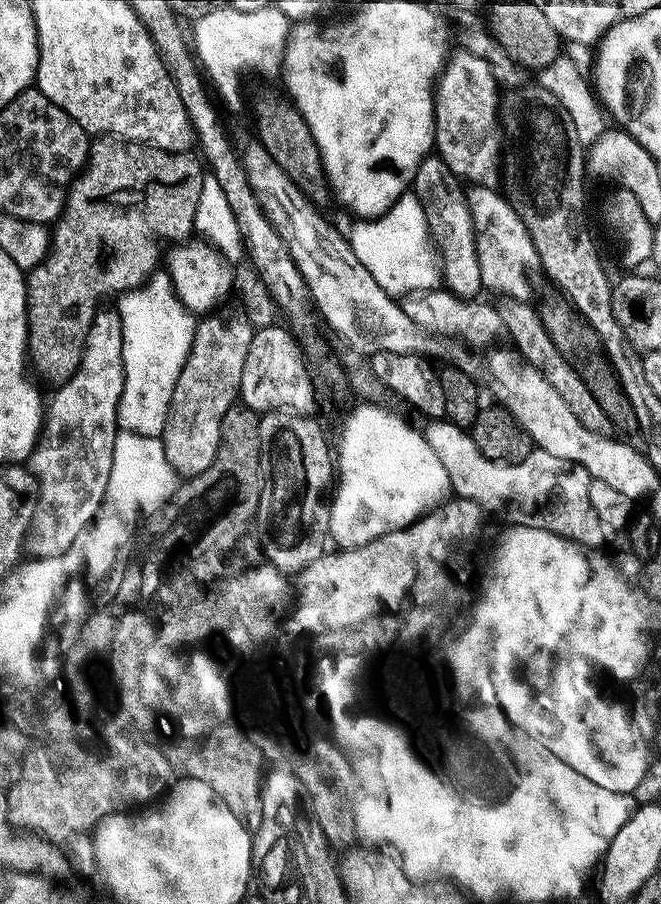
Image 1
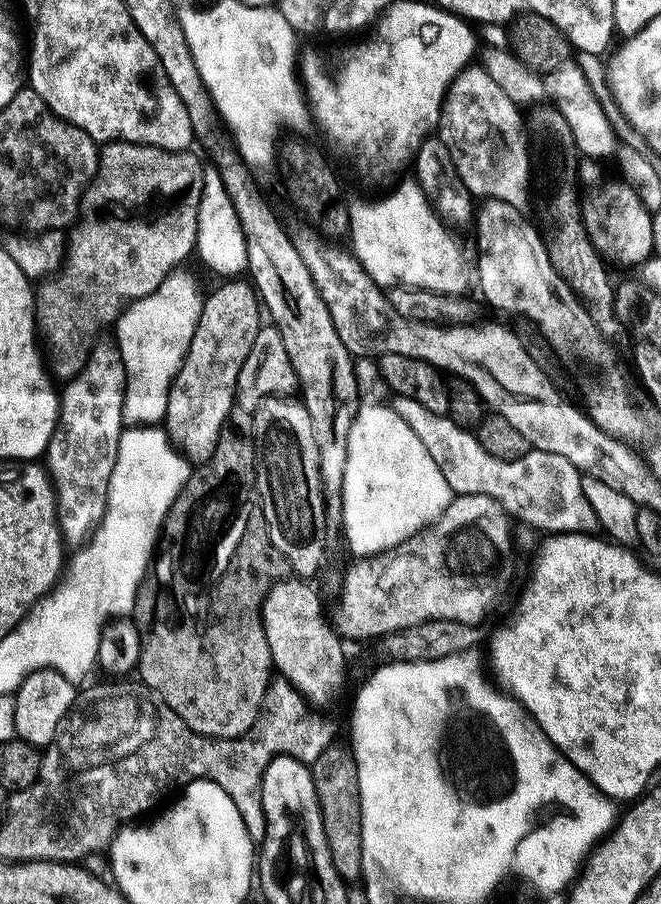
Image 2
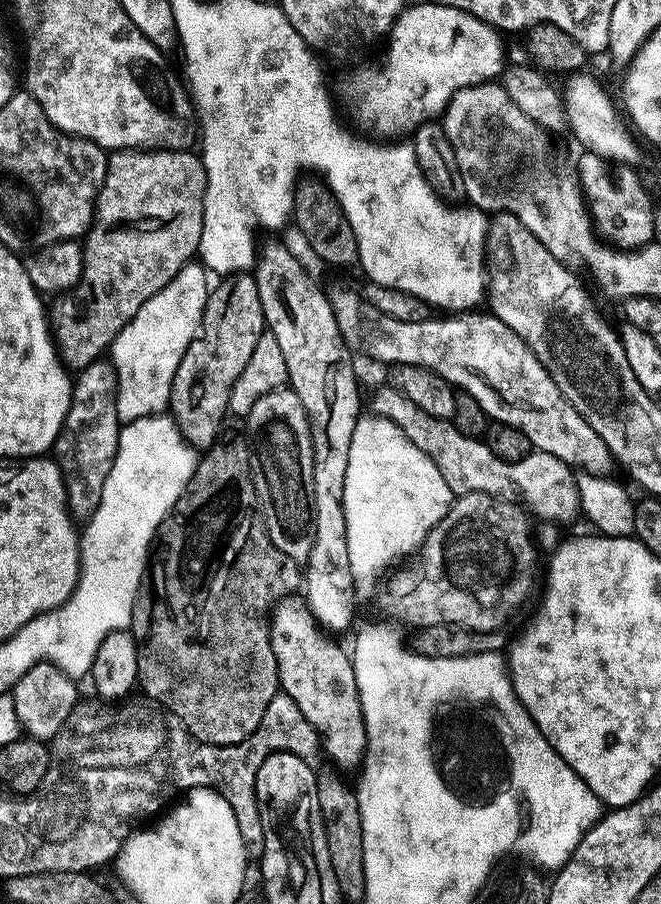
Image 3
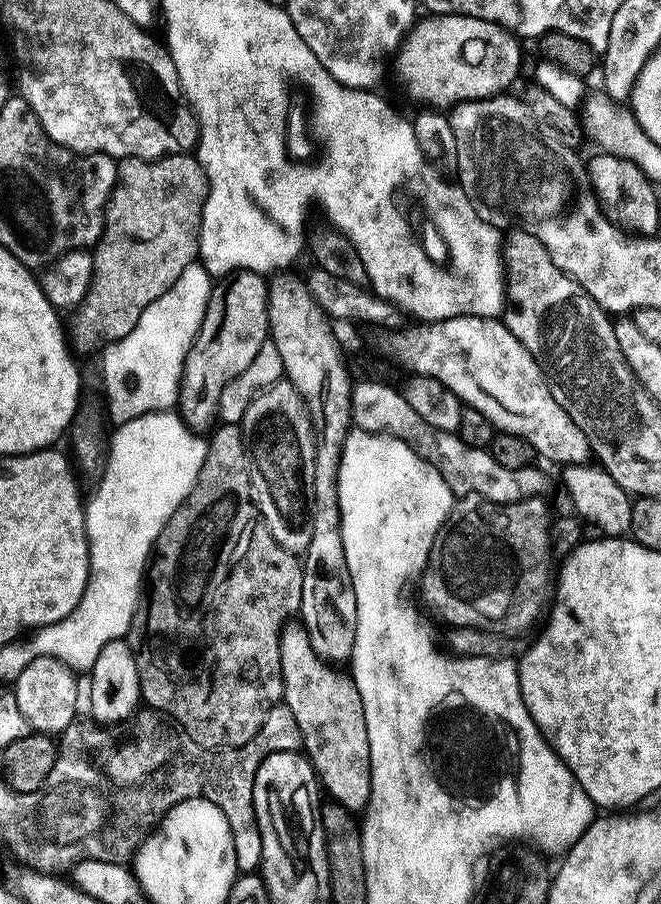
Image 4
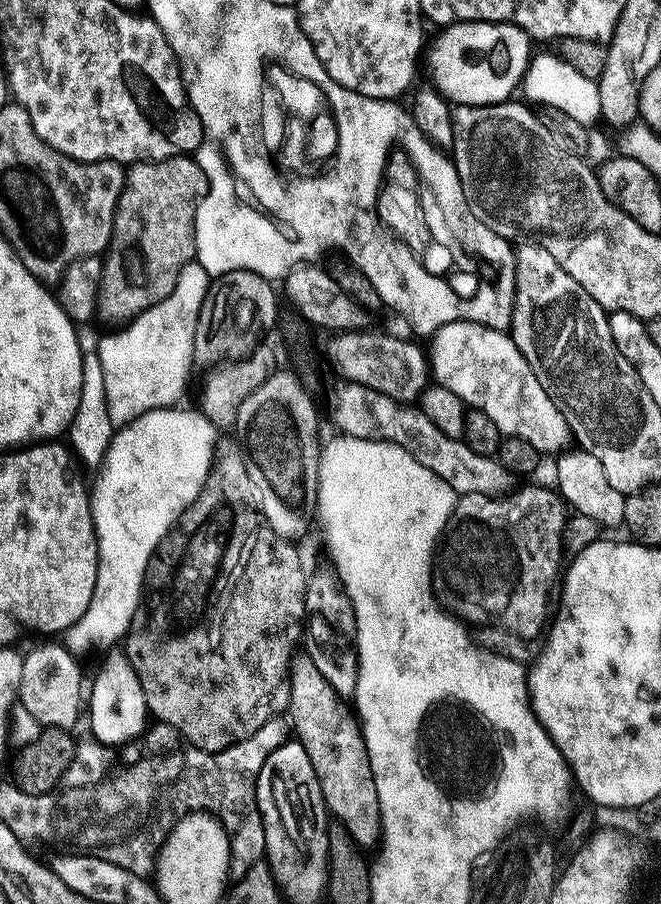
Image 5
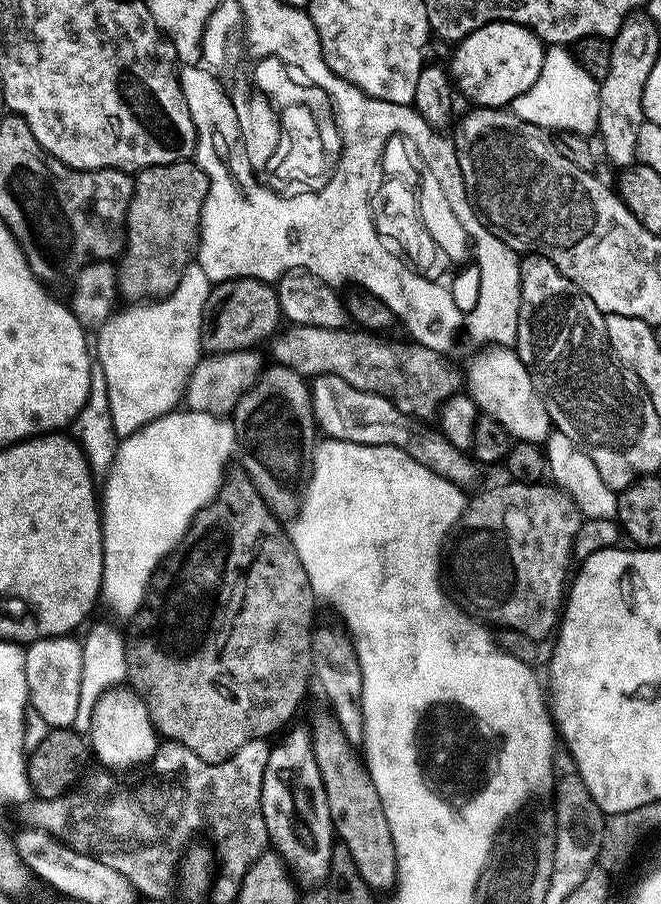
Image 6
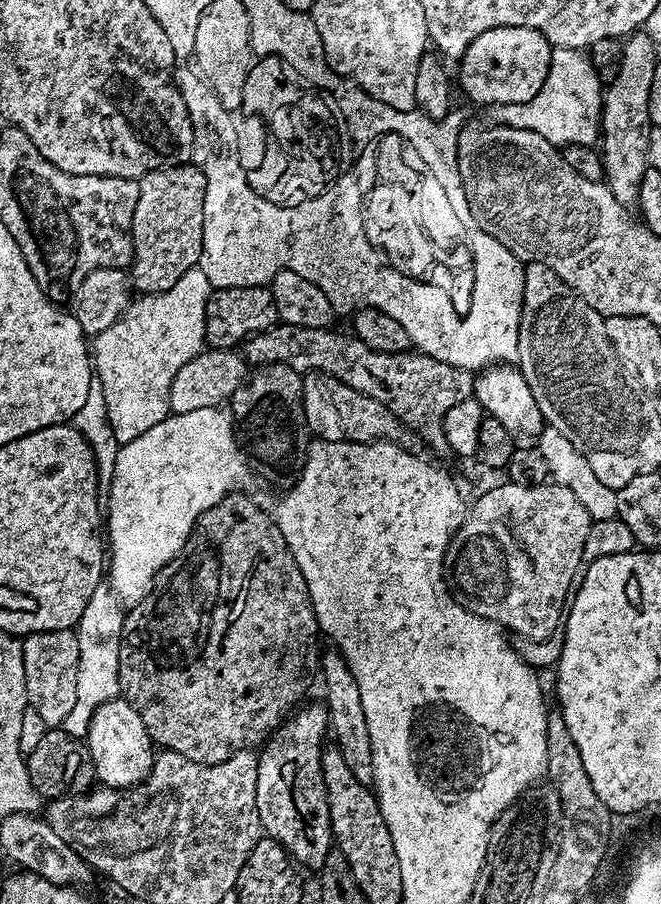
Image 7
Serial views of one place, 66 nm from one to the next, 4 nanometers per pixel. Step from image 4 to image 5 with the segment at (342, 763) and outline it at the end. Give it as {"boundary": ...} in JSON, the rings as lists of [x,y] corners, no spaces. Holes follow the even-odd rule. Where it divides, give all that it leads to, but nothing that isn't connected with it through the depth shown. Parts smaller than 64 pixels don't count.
{"boundary":[[[306,654],[291,657],[288,685],[290,694],[287,711],[292,712],[295,739],[306,750],[310,766],[314,766],[325,809],[329,813],[334,812],[335,819],[344,823],[354,842],[366,850],[374,840],[381,839],[382,833],[374,774],[357,713],[349,705],[349,709],[344,705],[347,704],[345,697],[340,696],[334,686],[330,686],[318,666],[314,666]]]}

